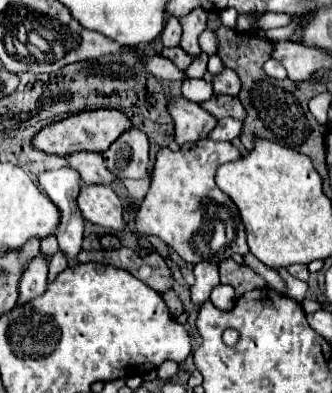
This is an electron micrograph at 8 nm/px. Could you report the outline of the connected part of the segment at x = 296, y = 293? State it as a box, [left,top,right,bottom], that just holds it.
[280,270,308,302]

